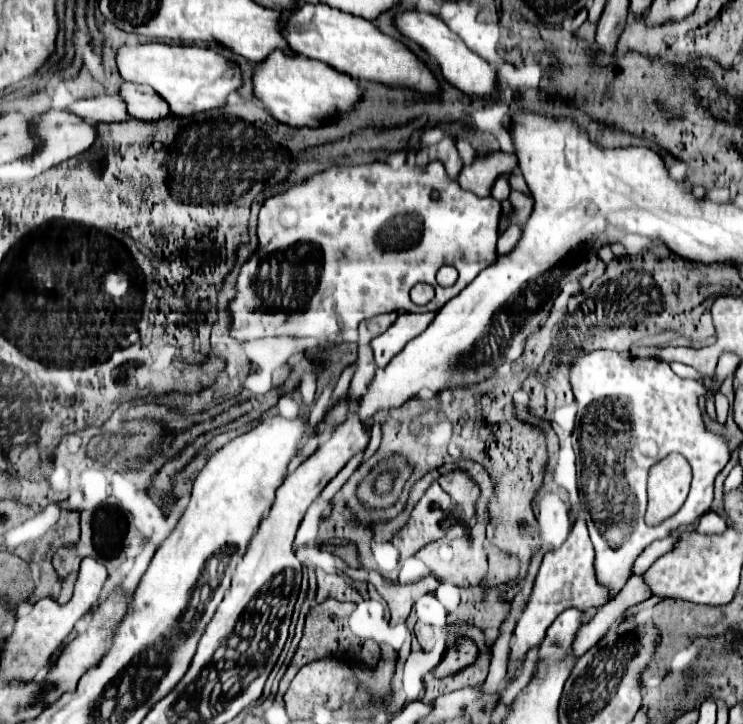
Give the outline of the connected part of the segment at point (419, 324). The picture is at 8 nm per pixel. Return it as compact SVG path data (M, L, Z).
M434 311L434 313L400 313L396 323L392 327L388 327L388 331L384 335L380 335L372 341L376 365L384 367L388 361L392 361L392 357L396 357L396 353L400 349L404 349L404 345L408 341L418 337L430 325L430 321L436 317L436 313L438 311Z

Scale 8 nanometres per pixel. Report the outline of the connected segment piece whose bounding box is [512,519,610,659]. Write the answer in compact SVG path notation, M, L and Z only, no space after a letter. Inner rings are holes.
M582 519L576 521L576 525L572 527L568 539L564 541L564 545L560 549L548 551L542 559L528 607L518 623L518 627L514 629L514 639L512 639L512 659L514 657L522 657L528 649L538 647L540 641L546 635L546 629L554 623L554 619L574 607L574 609L588 609L594 605L604 605L608 603L608 595L610 595L610 587L602 585L596 579L596 569L594 569L594 547L592 541L588 537L588 529L586 523Z

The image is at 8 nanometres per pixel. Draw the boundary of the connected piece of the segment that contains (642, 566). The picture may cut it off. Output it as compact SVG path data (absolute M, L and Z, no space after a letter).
M676 535L666 537L666 539L660 539L660 541L652 543L648 549L644 549L644 551L640 553L640 557L634 561L634 571L632 571L632 575L640 575L640 573L644 573L644 571L646 571L646 569L648 569L660 555L668 553L670 547L672 547L672 543L674 543L674 539L676 539Z

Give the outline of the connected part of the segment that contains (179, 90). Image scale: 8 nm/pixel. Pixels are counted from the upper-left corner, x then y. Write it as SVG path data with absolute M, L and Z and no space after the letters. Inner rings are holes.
M146 43L136 47L122 47L116 55L116 63L124 81L150 85L172 109L174 115L190 117L194 113L204 113L210 109L220 109L226 105L230 93L242 87L242 71L238 63L228 57L196 45L166 45L166 43Z

